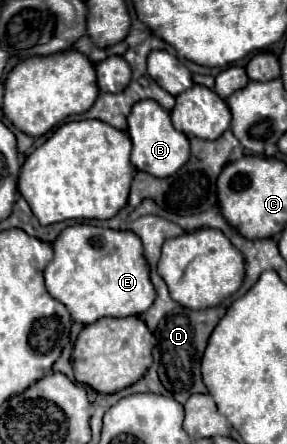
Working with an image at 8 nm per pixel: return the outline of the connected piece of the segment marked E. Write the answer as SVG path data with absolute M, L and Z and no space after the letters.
M91 224L67 226L53 242L55 256L45 268L45 286L53 298L63 302L75 322L93 324L105 316L139 316L155 302L155 288L149 280L149 266L143 258L143 244L129 230L109 230Z

